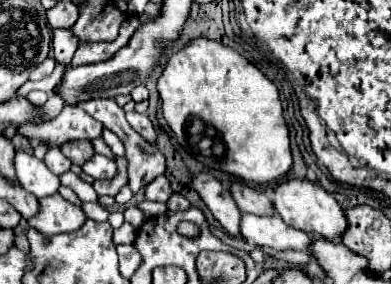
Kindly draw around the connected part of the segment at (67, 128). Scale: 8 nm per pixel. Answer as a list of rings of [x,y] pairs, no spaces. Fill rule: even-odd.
[[[63,107],[57,119],[45,125],[23,125],[19,131],[31,141],[47,141],[49,145],[63,145],[65,141],[101,137],[103,125],[87,115],[81,107]],[[43,133],[57,133],[57,137],[43,137]]]

